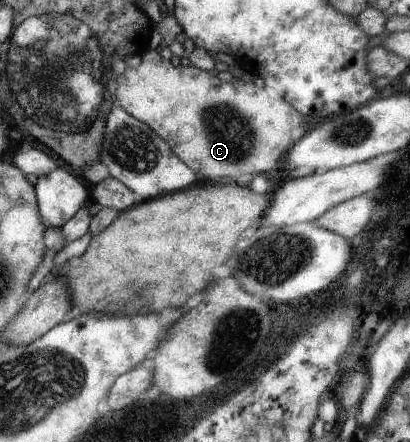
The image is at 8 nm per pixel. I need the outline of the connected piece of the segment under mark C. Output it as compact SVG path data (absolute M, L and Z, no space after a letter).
M152 49L142 55L140 66L126 68L124 74L118 76L118 84L115 100L120 107L153 128L187 166L210 182L216 182L223 176L227 178L245 175L247 172L269 172L279 162L279 158L291 149L293 130L303 122L301 113L291 103L269 97L263 87L257 86L249 78L221 82L215 74L193 65L188 68L173 66L170 60L165 60Z

